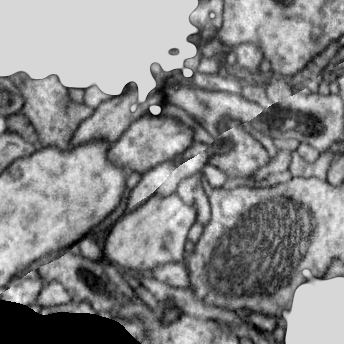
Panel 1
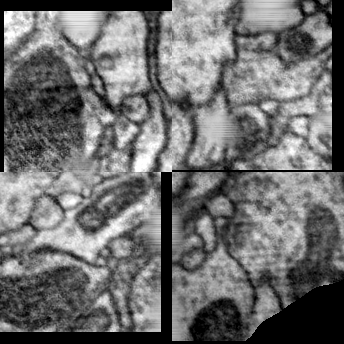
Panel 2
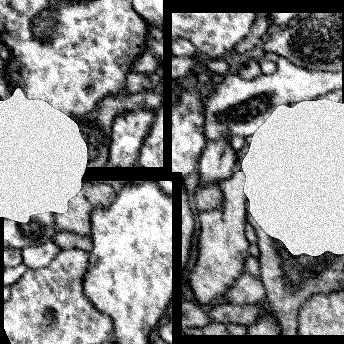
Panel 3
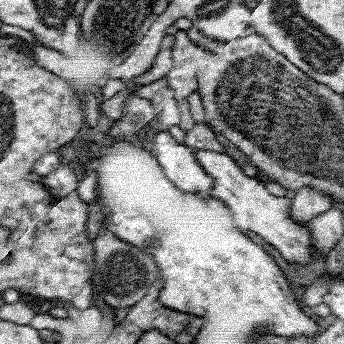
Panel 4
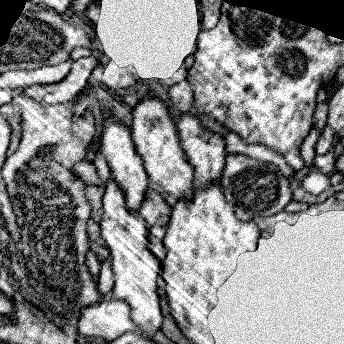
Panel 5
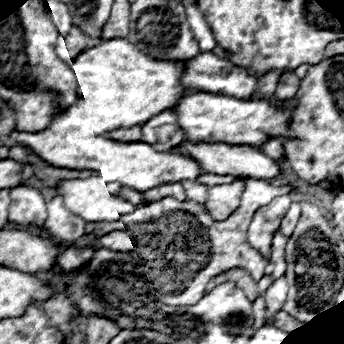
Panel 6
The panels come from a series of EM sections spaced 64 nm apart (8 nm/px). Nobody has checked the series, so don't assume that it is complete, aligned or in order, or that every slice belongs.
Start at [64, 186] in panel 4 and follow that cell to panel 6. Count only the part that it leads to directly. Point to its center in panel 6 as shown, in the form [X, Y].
[267, 83]

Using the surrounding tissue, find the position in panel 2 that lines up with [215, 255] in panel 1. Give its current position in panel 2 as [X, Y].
[63, 84]

